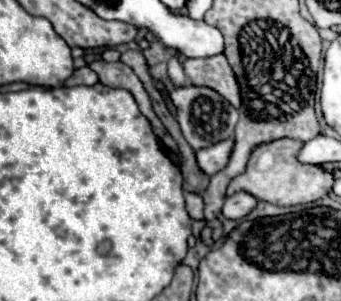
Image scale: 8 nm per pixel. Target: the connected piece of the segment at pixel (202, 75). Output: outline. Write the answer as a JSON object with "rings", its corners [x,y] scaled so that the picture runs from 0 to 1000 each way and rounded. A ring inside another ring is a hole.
{"rings":[[[628,183],[604,196],[545,196],[540,243],[551,243],[563,282],[604,282],[639,296],[639,309],[651,309],[651,322],[663,322],[686,355],[710,349],[704,282],[657,183]]]}

